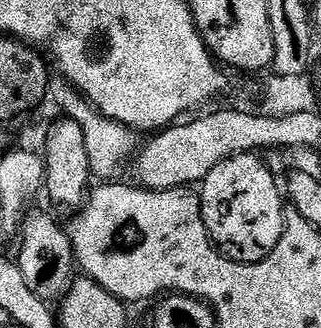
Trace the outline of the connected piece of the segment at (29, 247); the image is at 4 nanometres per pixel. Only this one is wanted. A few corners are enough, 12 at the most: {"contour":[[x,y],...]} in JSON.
{"contour":[[33,211],[17,266],[27,287],[60,302],[77,273],[66,228]]}

